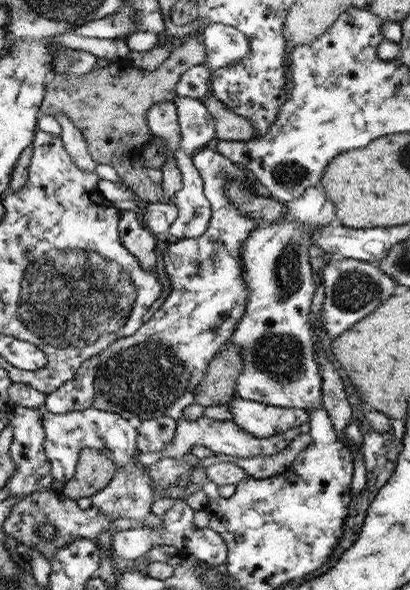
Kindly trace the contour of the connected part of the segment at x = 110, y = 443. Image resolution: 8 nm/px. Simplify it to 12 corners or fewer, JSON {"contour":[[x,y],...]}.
{"contour":[[43,410],[55,480],[71,480],[82,449],[110,450],[115,477],[92,506],[161,527],[136,461],[138,429],[112,411]]}

